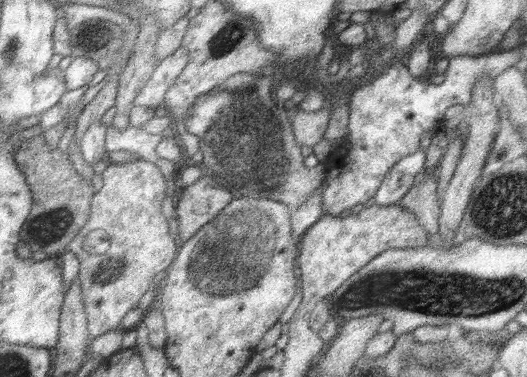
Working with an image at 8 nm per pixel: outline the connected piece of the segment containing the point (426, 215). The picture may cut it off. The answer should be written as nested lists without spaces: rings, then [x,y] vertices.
[[[438,167],[434,171],[426,171],[424,183],[414,183],[412,189],[398,201],[402,207],[412,211],[418,217],[418,223],[422,229],[426,229],[430,235],[436,237],[438,233],[438,197],[436,197],[436,181],[438,181]]]

